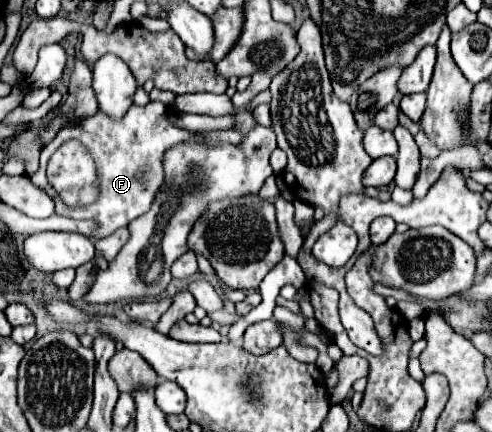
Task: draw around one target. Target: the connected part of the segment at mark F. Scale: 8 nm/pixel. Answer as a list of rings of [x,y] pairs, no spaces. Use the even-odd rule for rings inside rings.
[[[151,101],[145,107],[137,107],[133,105],[127,115],[119,121],[113,121],[111,117],[107,117],[105,113],[97,111],[93,117],[81,121],[79,125],[67,125],[63,127],[57,137],[47,143],[41,151],[41,167],[35,175],[31,175],[29,179],[45,189],[53,201],[55,201],[55,213],[63,215],[63,217],[73,217],[73,219],[93,219],[99,223],[97,231],[93,233],[95,239],[103,239],[107,235],[111,235],[113,231],[117,231],[119,227],[127,227],[133,219],[141,217],[143,213],[149,211],[155,193],[159,191],[161,183],[163,183],[163,153],[167,149],[171,149],[177,143],[185,143],[191,137],[195,137],[195,133],[191,131],[183,131],[175,125],[169,123],[169,109],[161,103],[161,101]],[[65,141],[79,141],[87,147],[87,151],[95,157],[95,171],[99,177],[99,197],[85,207],[79,209],[71,209],[69,205],[63,205],[61,197],[55,193],[55,189],[51,189],[47,177],[45,177],[45,167],[49,157],[65,143]]]

